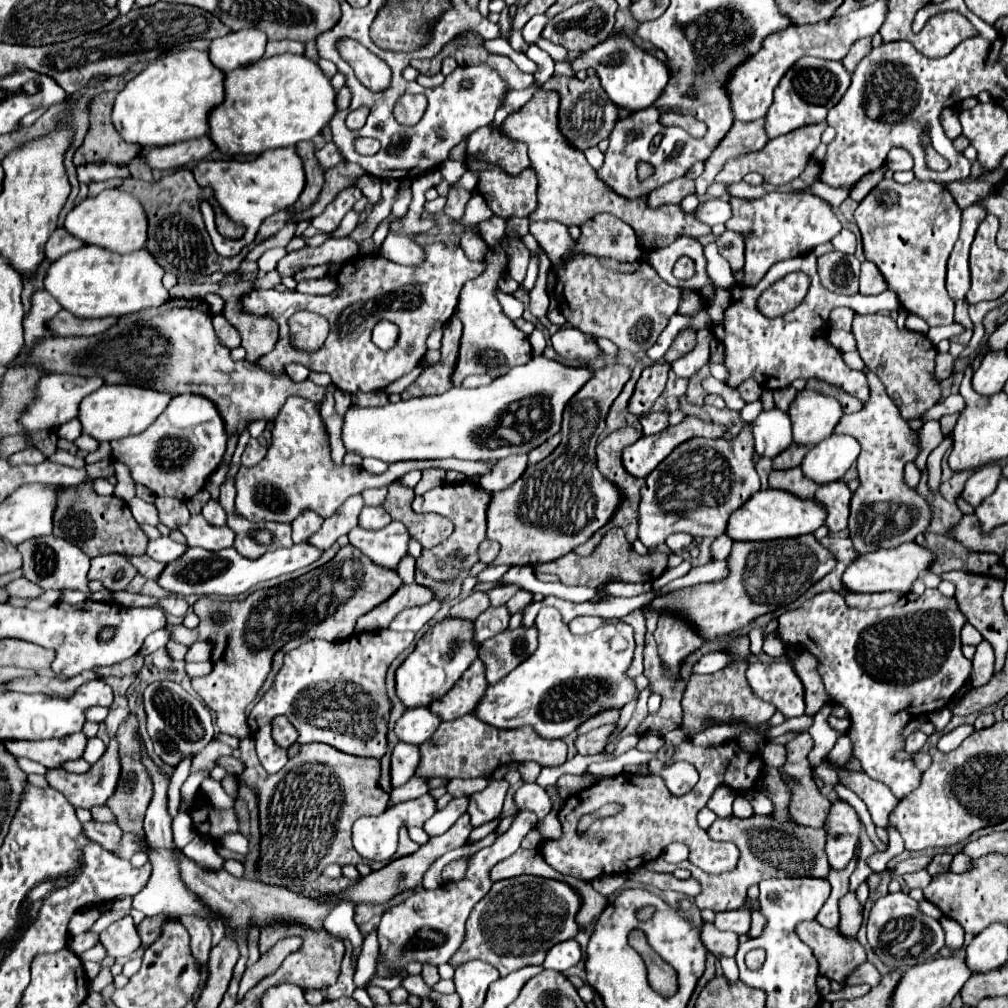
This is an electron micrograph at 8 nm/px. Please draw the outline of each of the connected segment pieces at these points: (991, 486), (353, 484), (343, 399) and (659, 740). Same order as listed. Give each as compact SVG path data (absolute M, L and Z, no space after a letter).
M983 465L983 469L975 471L965 483L963 499L977 507L985 497L989 497L995 491L1001 477L1003 477L1001 465Z
M289 397L277 417L271 421L271 445L267 455L255 467L241 467L237 473L237 515L249 521L291 523L299 513L311 509L323 519L331 517L351 495L371 487L383 487L409 473L405 461L389 465L387 473L373 475L363 467L337 465L331 459L331 447L325 425L315 401Z
M337 388L334 394L339 395L338 399L335 402L336 412L340 415L344 415L348 408L351 405L351 394L340 391L341 389Z
M651 733L639 737L639 743L637 743L637 749L639 751L659 751L663 747L663 737L655 737Z

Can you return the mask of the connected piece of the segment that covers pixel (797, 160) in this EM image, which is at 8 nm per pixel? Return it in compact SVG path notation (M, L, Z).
M821 123L821 125L807 125L803 129L795 129L795 133L787 133L783 137L775 137L761 151L755 151L755 153L749 153L749 155L743 155L743 157L735 157L735 159L727 161L727 165L723 165L723 169L719 171L719 175L715 177L715 181L717 183L737 183L747 173L757 171L771 185L777 185L777 187L779 185L787 185L795 177L799 177L803 173L803 169L807 167L809 157L813 155L813 151L821 143L821 133L823 133L825 127L827 127L825 123Z

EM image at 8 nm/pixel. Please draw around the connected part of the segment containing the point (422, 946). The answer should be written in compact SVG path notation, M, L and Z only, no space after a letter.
M519 809L513 815L513 823L511 823L509 831L503 833L501 837L497 837L493 845L481 849L479 853L475 853L469 859L465 877L461 881L443 883L433 891L421 889L421 891L413 893L409 899L405 899L403 903L387 909L383 913L383 917L381 917L379 927L377 927L377 931L379 931L379 949L385 955L387 963L391 967L401 967L401 969L405 969L405 965L409 961L421 961L421 963L431 963L431 965L447 963L455 955L455 949L459 949L459 943L465 937L465 921L467 921L473 905L493 885L493 881L489 877L491 869L499 861L513 855L519 849L523 837L535 825L537 825L537 815L533 811L529 811L529 809Z

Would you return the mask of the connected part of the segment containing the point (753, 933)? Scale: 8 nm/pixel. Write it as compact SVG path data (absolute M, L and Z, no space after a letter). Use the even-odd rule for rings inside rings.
M751 912L751 927L747 935L751 938L759 937L763 931L765 923L766 919L760 912Z

